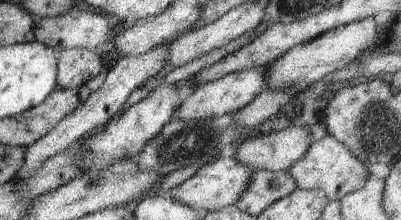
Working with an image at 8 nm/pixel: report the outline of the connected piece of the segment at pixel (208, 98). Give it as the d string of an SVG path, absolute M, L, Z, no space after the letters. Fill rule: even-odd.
M252 68L238 73L231 73L210 83L205 83L186 97L182 98L173 118L181 121L206 121L213 117L233 114L253 100L266 86L264 84L265 68Z

